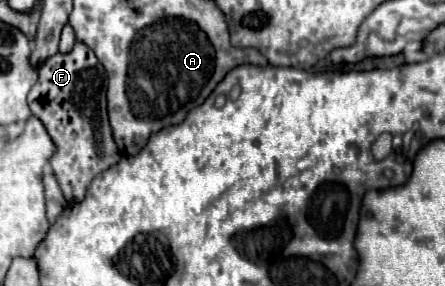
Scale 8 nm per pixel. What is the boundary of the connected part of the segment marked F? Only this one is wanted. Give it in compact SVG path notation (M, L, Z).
M76 41L70 53L56 53L40 65L38 81L28 93L30 111L44 123L56 145L50 167L70 203L82 201L90 181L120 161L106 115L106 85L106 71L92 49Z

